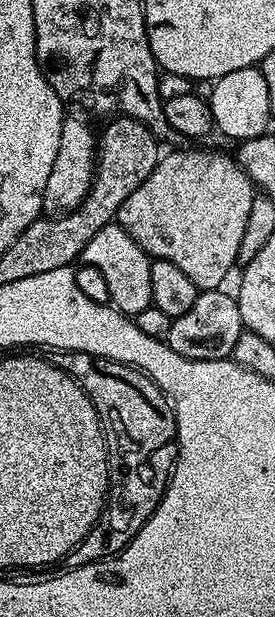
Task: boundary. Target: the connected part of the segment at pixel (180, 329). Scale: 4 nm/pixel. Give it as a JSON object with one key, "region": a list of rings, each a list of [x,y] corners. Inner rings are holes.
{"region":[[[223,288],[200,291],[194,299],[194,305],[185,314],[171,318],[166,334],[170,351],[186,355],[191,361],[223,361],[231,358],[234,343],[238,343],[240,334],[245,332],[240,314],[240,303],[235,296],[224,293]]]}

